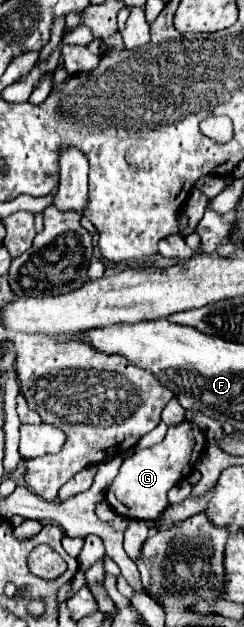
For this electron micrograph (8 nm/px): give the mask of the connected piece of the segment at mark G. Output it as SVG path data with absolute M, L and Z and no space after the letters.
M182 422L170 426L166 438L146 450L136 450L134 456L126 458L120 466L118 476L106 490L106 500L110 506L128 520L158 520L160 514L168 508L168 490L180 480L188 478L196 460L206 448L206 436L192 422Z

